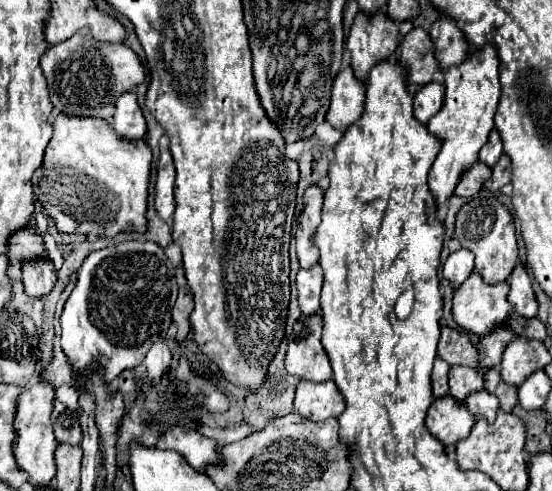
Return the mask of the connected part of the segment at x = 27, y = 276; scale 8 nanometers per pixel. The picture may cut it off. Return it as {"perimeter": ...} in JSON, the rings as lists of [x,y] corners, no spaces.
{"perimeter":[[[44,259],[44,263],[28,263],[28,267],[22,267],[22,283],[28,297],[44,297],[52,291],[56,285],[56,271],[52,267],[50,259]]]}

